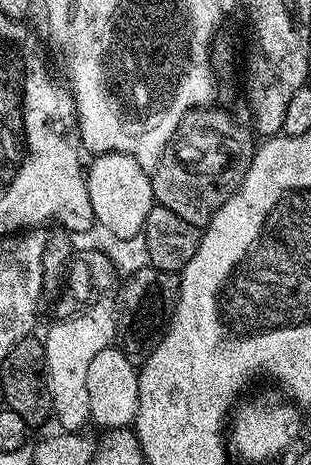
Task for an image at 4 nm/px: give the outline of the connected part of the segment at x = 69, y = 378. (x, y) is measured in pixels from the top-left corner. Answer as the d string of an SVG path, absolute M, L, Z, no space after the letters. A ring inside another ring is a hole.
M109 299L94 301L84 311L64 319L54 320L54 325L43 334L45 343L45 374L49 380L49 394L53 400L55 421L65 431L81 431L90 422L87 395L87 367L99 351L110 348L117 341L117 311Z

